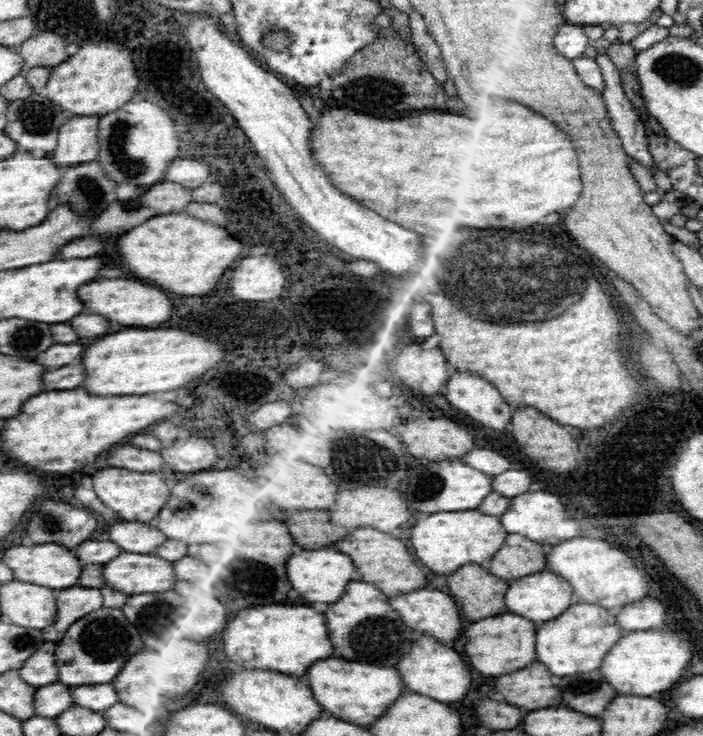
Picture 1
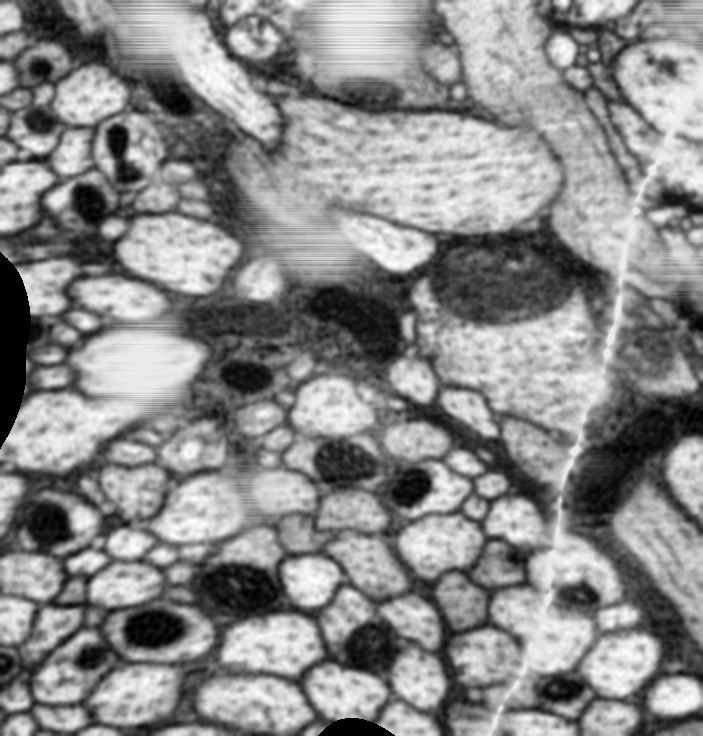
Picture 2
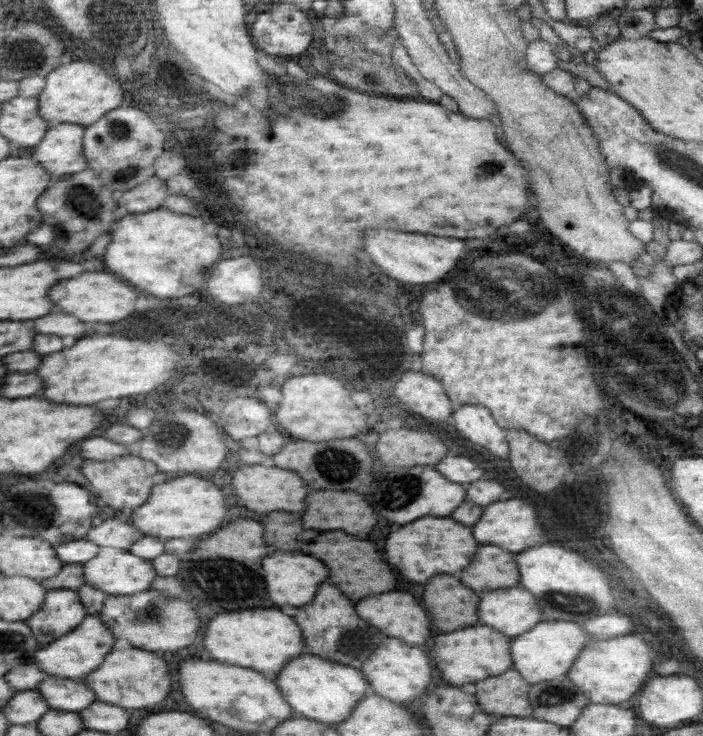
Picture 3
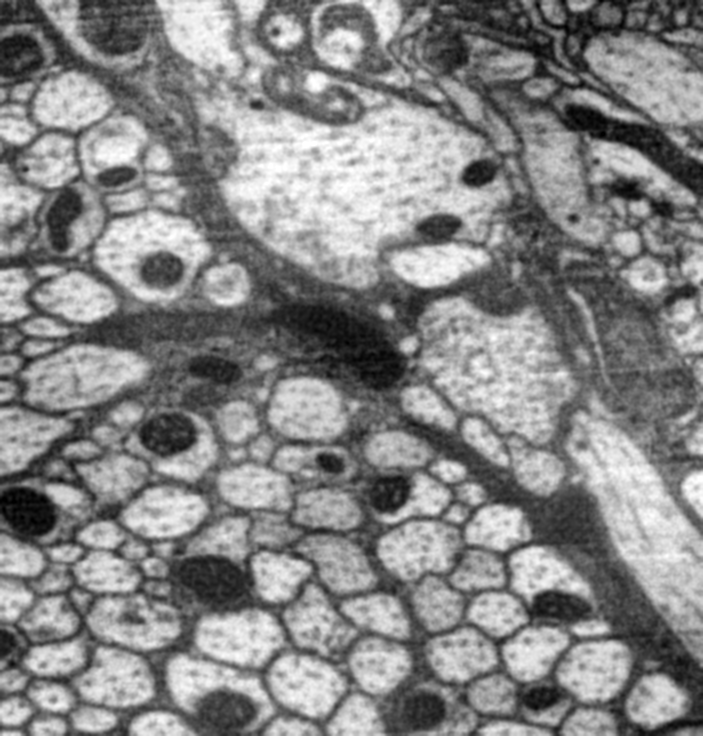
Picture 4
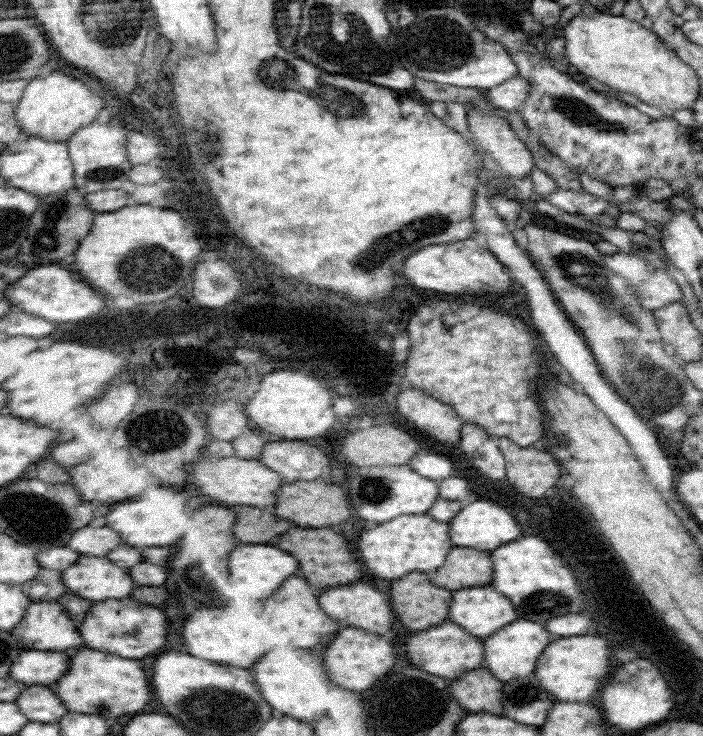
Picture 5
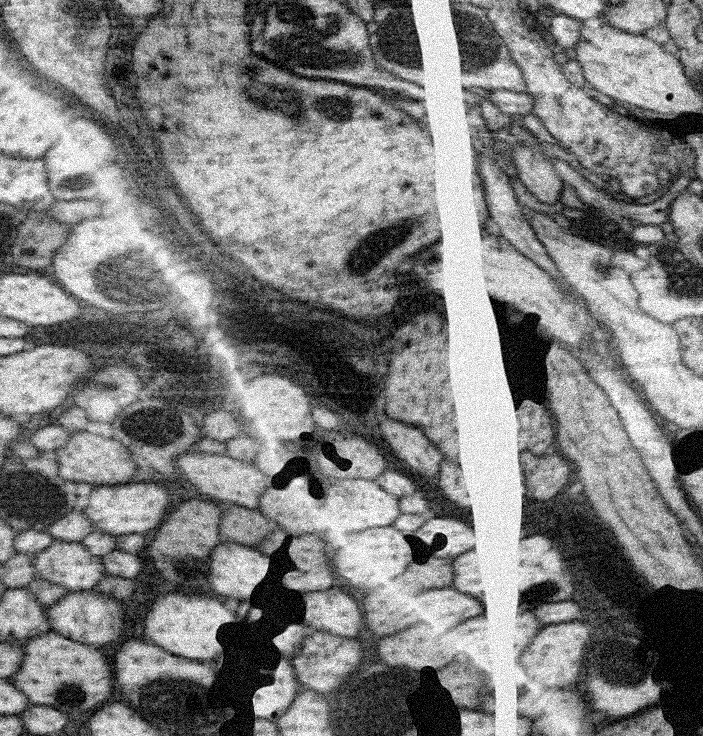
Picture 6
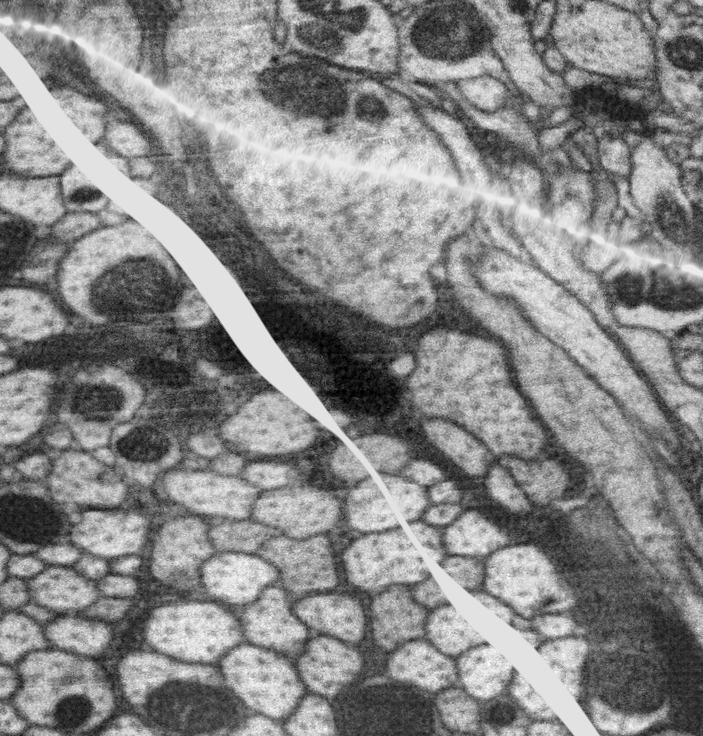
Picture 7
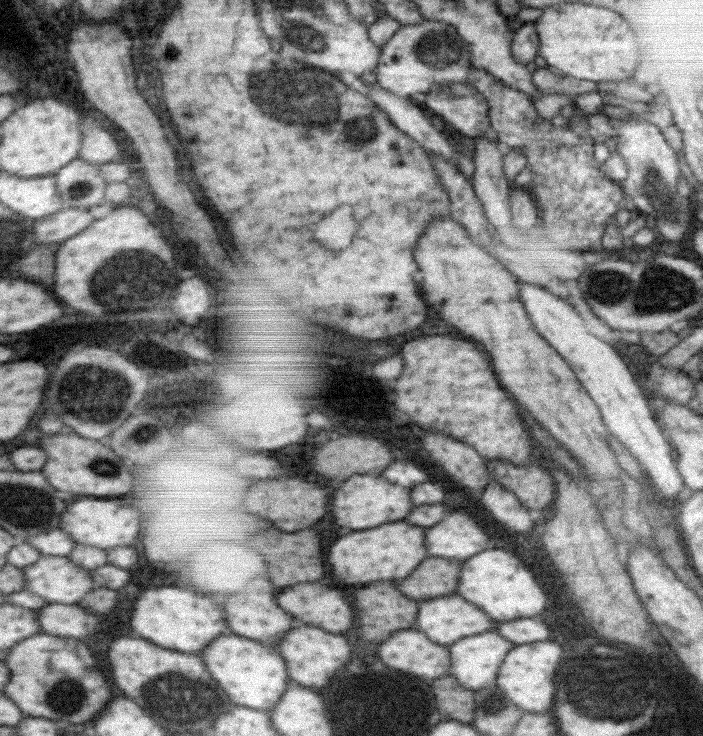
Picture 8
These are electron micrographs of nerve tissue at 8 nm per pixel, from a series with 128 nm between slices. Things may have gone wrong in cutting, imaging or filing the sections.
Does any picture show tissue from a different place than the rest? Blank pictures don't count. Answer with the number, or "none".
none

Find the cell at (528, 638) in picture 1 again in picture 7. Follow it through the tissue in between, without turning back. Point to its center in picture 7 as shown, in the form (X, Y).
(429, 670)

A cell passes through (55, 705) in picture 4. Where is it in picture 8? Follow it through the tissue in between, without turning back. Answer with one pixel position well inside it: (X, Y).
(0, 710)

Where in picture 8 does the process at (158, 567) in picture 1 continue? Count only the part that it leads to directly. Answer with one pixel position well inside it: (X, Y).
(58, 581)

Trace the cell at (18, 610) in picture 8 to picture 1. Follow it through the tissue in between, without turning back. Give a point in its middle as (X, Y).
(74, 603)

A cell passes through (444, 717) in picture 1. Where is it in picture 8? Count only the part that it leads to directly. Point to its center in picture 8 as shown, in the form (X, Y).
(303, 719)

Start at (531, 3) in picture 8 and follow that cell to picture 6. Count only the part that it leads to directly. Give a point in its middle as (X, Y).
(643, 11)

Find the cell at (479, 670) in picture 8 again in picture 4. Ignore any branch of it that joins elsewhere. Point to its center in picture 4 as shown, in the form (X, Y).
(531, 656)

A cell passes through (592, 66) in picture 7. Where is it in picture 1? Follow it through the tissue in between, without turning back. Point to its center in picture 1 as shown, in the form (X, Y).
(694, 96)

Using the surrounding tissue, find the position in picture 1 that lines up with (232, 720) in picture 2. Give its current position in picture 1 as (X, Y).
(229, 707)

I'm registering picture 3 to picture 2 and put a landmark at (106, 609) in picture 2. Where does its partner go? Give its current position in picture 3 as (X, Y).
(115, 591)

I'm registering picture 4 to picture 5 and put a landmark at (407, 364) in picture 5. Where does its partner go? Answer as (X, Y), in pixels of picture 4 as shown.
(412, 369)

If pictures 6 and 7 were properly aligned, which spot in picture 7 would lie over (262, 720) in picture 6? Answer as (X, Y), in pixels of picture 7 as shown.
(284, 723)

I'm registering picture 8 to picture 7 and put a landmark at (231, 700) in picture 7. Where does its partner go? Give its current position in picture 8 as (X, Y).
(231, 693)

